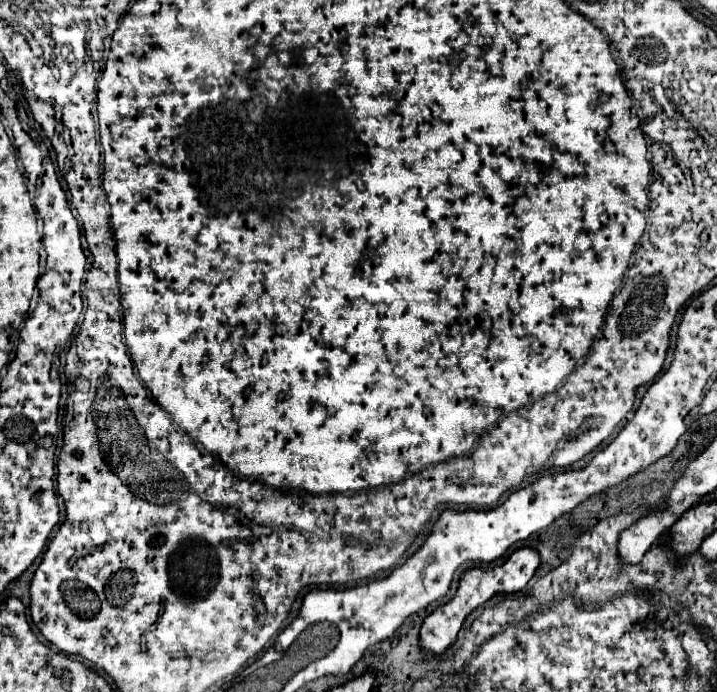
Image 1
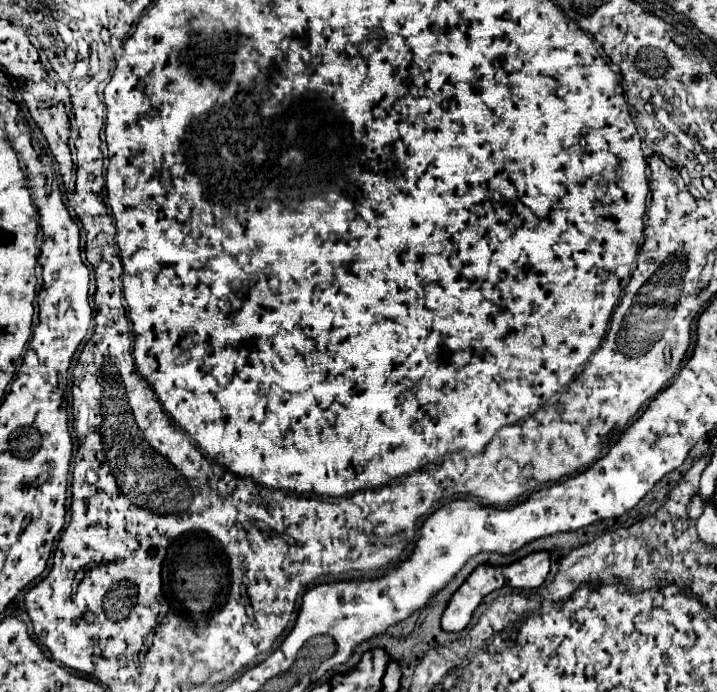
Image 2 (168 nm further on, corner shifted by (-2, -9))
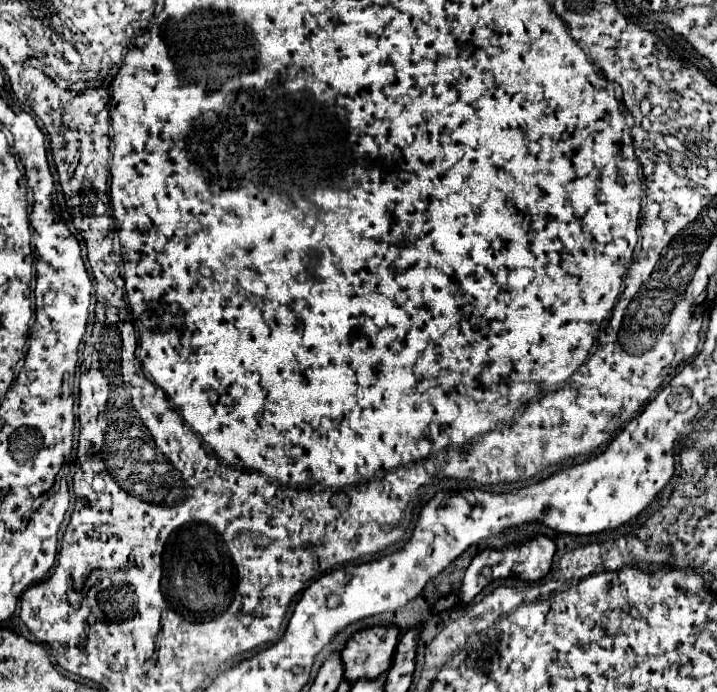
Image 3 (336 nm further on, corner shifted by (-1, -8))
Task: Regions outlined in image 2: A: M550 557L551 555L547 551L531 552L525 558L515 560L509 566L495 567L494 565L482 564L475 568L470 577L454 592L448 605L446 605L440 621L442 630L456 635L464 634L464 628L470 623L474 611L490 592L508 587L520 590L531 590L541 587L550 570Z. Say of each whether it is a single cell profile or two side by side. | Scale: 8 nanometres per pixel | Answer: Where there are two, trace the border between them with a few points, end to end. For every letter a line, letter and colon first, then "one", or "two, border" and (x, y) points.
A: one

